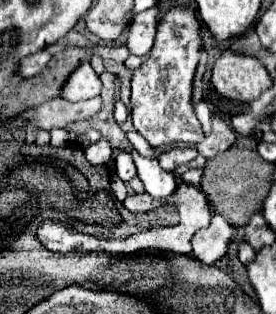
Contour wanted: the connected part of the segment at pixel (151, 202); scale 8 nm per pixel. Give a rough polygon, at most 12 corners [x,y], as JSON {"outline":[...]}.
{"outline":[[149,193],[129,195],[123,201],[131,213],[153,211],[165,205]]}

